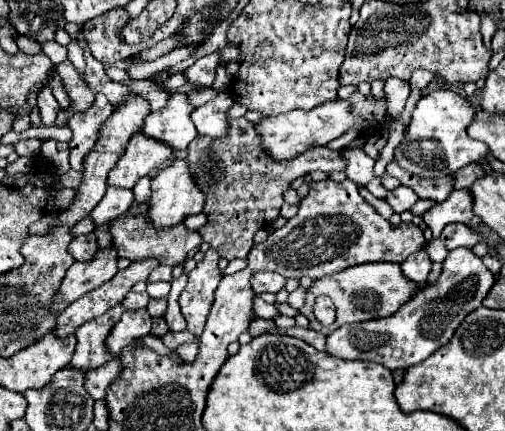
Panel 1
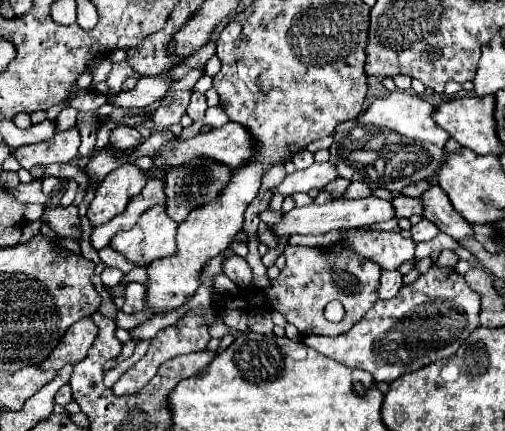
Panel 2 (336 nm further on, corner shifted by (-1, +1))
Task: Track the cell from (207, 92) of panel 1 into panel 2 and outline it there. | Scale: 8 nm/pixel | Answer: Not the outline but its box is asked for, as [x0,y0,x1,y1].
[152,91,190,131]

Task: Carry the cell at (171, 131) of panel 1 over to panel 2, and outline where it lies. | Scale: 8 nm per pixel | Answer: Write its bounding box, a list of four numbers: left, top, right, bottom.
[110,127,141,149]

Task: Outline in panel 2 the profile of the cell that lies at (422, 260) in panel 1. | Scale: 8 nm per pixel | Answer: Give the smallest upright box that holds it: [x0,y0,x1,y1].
[378,271,402,299]

